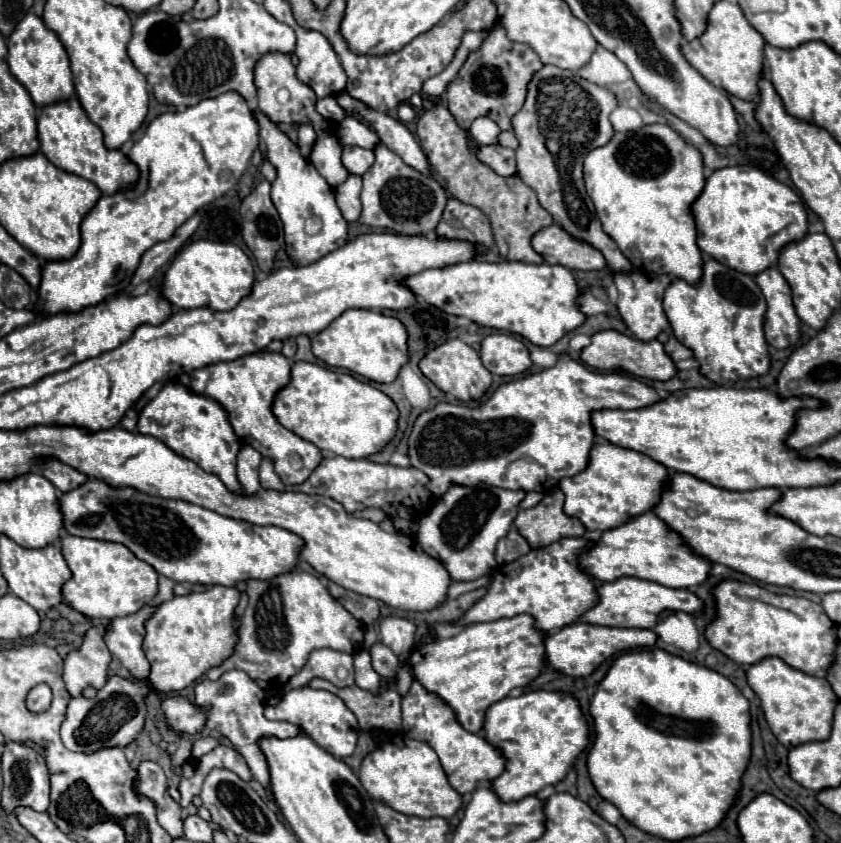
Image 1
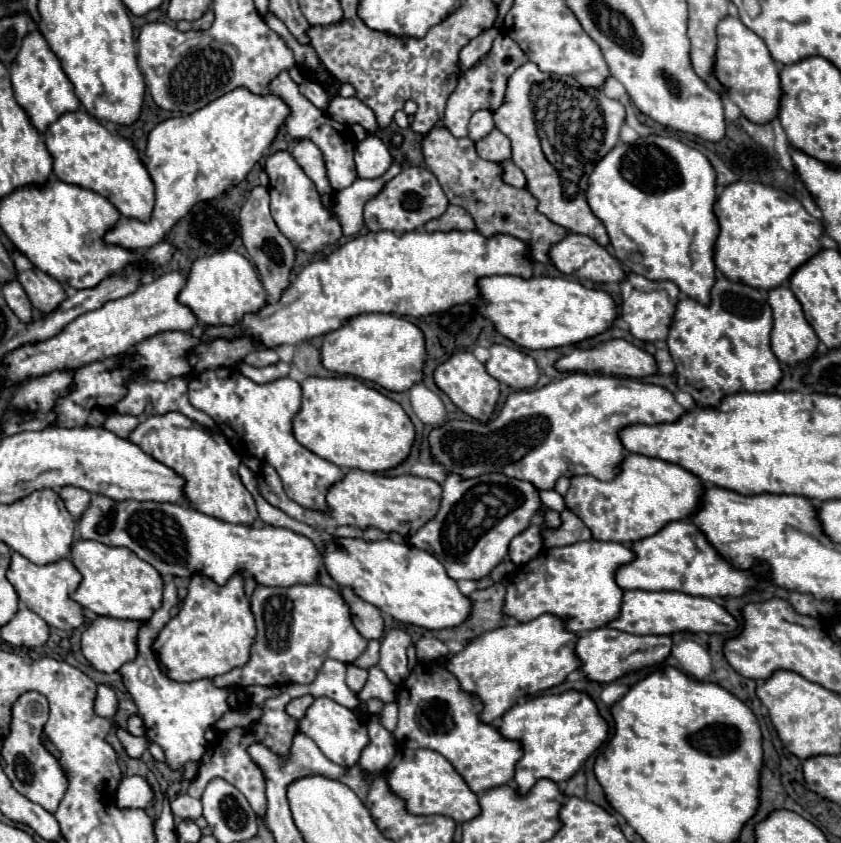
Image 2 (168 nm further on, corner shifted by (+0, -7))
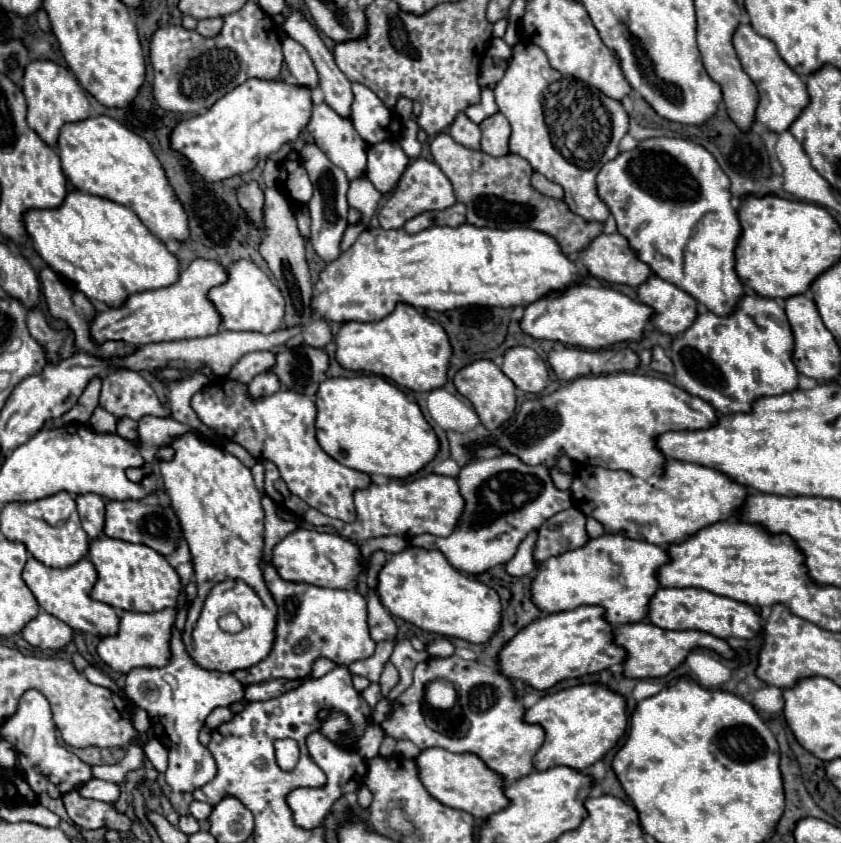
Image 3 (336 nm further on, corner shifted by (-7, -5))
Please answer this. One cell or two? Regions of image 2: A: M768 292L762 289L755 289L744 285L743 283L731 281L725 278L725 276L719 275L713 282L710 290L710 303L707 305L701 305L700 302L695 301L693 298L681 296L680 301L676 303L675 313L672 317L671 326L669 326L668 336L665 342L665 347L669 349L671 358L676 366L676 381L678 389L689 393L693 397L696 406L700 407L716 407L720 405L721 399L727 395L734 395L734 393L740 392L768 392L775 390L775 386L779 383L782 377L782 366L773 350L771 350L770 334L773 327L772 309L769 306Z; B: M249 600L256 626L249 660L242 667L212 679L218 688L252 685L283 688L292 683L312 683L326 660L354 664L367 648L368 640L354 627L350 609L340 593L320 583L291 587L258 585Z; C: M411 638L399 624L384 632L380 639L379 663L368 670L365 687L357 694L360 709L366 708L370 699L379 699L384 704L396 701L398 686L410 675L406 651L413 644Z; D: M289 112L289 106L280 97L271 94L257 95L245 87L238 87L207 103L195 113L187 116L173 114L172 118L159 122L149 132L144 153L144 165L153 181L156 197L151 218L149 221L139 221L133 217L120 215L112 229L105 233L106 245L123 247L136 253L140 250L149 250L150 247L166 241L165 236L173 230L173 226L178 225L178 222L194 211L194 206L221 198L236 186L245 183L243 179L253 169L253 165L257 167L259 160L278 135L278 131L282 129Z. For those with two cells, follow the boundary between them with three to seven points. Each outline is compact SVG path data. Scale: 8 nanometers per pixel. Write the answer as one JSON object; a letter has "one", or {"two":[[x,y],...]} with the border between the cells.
{"A":"one","B":"one","C":{"two":[[377,666],[386,676],[397,686]]},"D":"one"}

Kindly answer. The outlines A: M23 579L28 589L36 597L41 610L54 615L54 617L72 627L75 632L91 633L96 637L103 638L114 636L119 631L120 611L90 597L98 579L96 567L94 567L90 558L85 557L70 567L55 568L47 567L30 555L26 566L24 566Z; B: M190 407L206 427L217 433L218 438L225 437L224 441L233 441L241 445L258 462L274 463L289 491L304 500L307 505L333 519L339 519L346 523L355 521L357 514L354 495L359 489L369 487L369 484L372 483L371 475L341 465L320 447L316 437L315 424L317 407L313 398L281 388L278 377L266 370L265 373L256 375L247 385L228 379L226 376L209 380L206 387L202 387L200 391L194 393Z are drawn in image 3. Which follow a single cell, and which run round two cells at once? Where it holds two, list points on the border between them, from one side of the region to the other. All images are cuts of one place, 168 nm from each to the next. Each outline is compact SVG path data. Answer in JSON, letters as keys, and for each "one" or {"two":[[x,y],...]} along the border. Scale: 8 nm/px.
{"A":"one","B":{"two":[[246,385],[247,393],[252,398],[272,394],[281,388]]}}

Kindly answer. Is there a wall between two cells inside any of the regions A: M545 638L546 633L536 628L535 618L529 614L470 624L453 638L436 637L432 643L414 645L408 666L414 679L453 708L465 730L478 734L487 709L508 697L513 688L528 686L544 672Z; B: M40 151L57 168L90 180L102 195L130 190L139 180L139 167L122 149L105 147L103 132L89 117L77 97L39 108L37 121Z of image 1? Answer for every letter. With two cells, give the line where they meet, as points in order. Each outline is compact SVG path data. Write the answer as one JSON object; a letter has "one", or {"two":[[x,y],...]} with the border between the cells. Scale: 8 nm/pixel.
{"A":"one","B":"one"}

